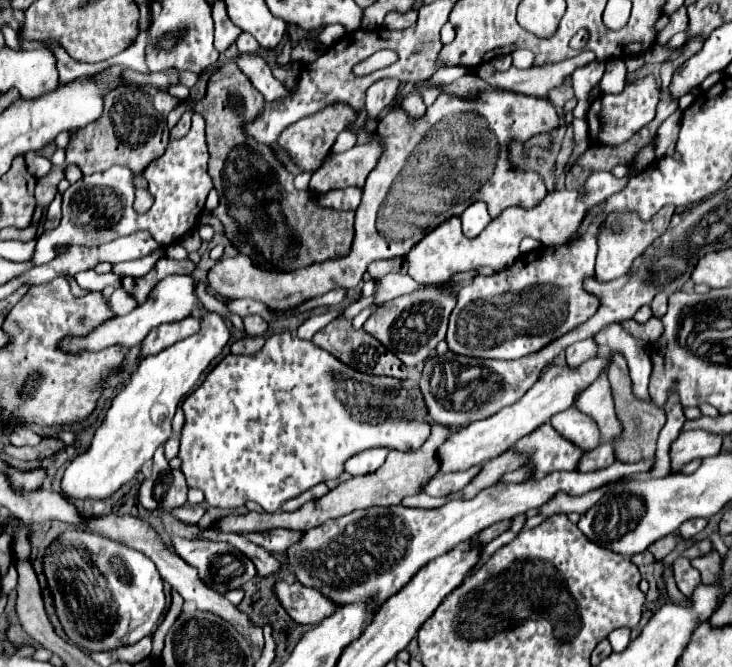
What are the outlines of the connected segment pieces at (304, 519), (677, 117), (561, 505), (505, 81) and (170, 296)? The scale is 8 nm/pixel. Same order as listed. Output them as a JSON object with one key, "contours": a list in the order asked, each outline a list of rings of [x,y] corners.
{"contours":[[[[430,422],[430,436],[426,438],[426,442],[416,450],[416,452],[398,452],[398,450],[390,450],[386,462],[370,474],[364,476],[354,476],[346,482],[340,482],[334,490],[330,490],[326,496],[322,496],[320,500],[308,502],[304,504],[300,510],[296,512],[248,512],[244,516],[226,516],[222,520],[216,522],[216,526],[224,532],[262,532],[262,530],[272,530],[272,528],[286,528],[286,530],[310,530],[312,526],[320,526],[330,518],[340,518],[348,512],[354,512],[356,508],[370,508],[370,506],[396,506],[402,502],[402,498],[406,496],[414,496],[418,492],[424,490],[424,486],[430,482],[432,476],[438,474],[440,470],[440,460],[438,460],[438,448],[448,440],[450,436],[450,428],[442,426],[438,422]]],[[[674,112],[667,118],[656,131],[655,153],[656,159],[673,157],[680,160],[680,154],[675,150],[678,133],[680,130],[682,112]]],[[[596,490],[596,494],[584,494],[584,498],[568,498],[568,494],[556,494],[556,498],[552,498],[552,502],[548,502],[548,506],[542,506],[540,512],[544,516],[570,514],[570,512],[584,514],[598,498],[604,496],[604,492],[608,492],[608,490]]],[[[584,50],[574,58],[532,66],[528,70],[518,70],[512,66],[508,72],[498,72],[492,64],[482,64],[482,80],[486,80],[492,88],[522,92],[528,96],[546,96],[550,90],[562,86],[576,68],[590,64],[592,60],[596,60],[596,54]]],[[[174,274],[174,276],[168,276],[168,278],[160,280],[154,286],[154,290],[148,296],[148,300],[144,304],[140,304],[136,310],[132,310],[130,314],[116,316],[116,318],[100,324],[86,338],[64,338],[62,340],[62,348],[66,352],[80,352],[80,350],[98,352],[102,348],[108,348],[108,346],[118,344],[124,350],[128,350],[132,346],[138,346],[152,328],[156,328],[156,326],[160,326],[164,322],[178,322],[182,318],[188,318],[196,308],[198,308],[198,300],[196,300],[196,294],[194,294],[194,278],[192,276]]]]}

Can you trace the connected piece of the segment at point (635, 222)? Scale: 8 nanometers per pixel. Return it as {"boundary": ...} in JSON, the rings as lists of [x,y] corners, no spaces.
{"boundary":[[[664,206],[654,218],[648,222],[640,222],[636,214],[612,214],[604,226],[600,226],[600,242],[598,242],[598,256],[596,256],[596,280],[608,282],[612,278],[620,278],[620,274],[628,272],[634,258],[638,258],[666,228],[674,214],[674,206]]]}

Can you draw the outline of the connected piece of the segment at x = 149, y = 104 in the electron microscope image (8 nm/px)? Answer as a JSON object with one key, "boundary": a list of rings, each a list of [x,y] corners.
{"boundary":[[[122,84],[110,92],[104,94],[104,110],[98,120],[92,124],[72,130],[70,142],[66,146],[66,162],[60,168],[52,168],[44,178],[36,182],[36,202],[46,208],[54,196],[56,186],[60,180],[64,180],[64,170],[70,164],[76,164],[82,174],[94,174],[104,172],[110,166],[126,166],[134,174],[135,201],[134,209],[138,213],[144,213],[152,206],[154,199],[148,192],[148,182],[142,178],[142,172],[148,168],[150,162],[160,158],[164,154],[168,144],[168,128],[166,118],[168,114],[180,104],[178,98],[172,98],[170,94],[154,88],[154,86],[138,86],[138,84]]]}

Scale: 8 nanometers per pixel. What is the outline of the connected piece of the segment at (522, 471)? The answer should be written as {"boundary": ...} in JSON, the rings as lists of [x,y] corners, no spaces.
{"boundary":[[[522,466],[522,468],[514,470],[514,472],[504,474],[502,482],[524,482],[524,480],[530,478],[530,474],[532,474],[532,468],[530,468],[530,466]]]}

